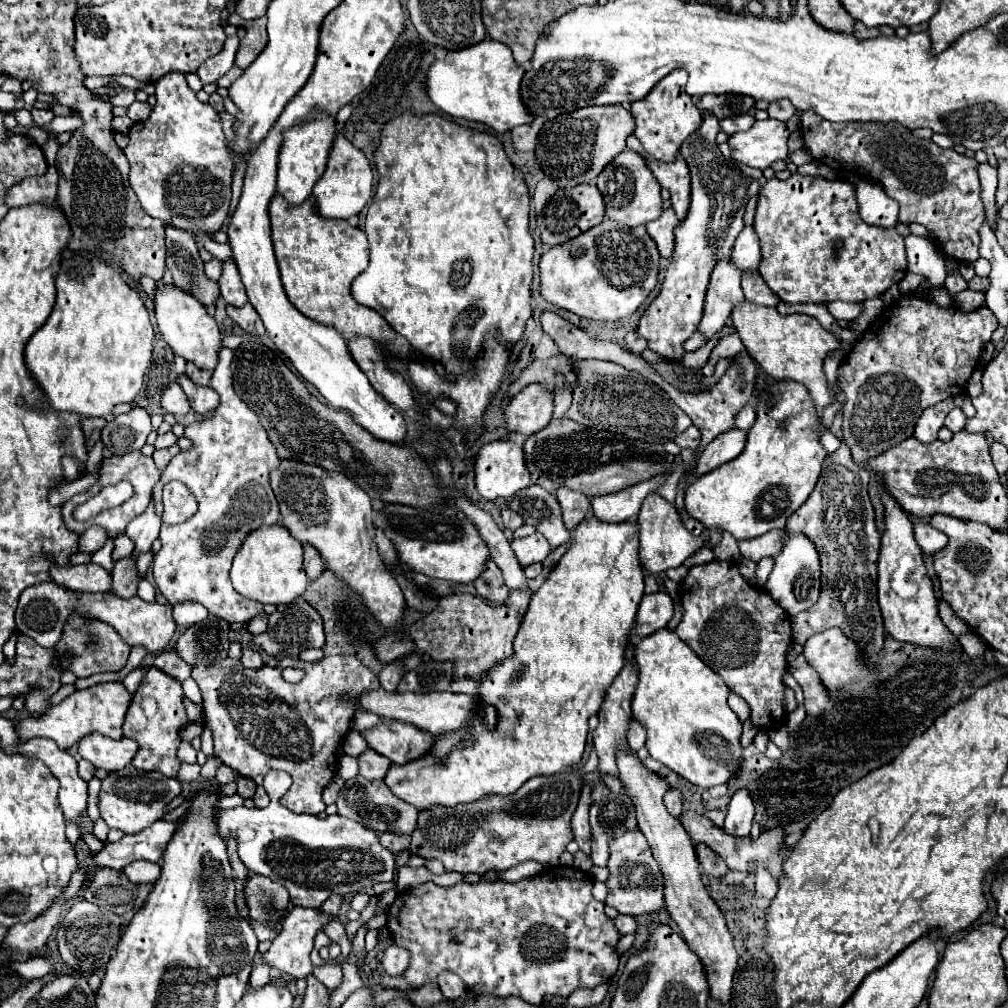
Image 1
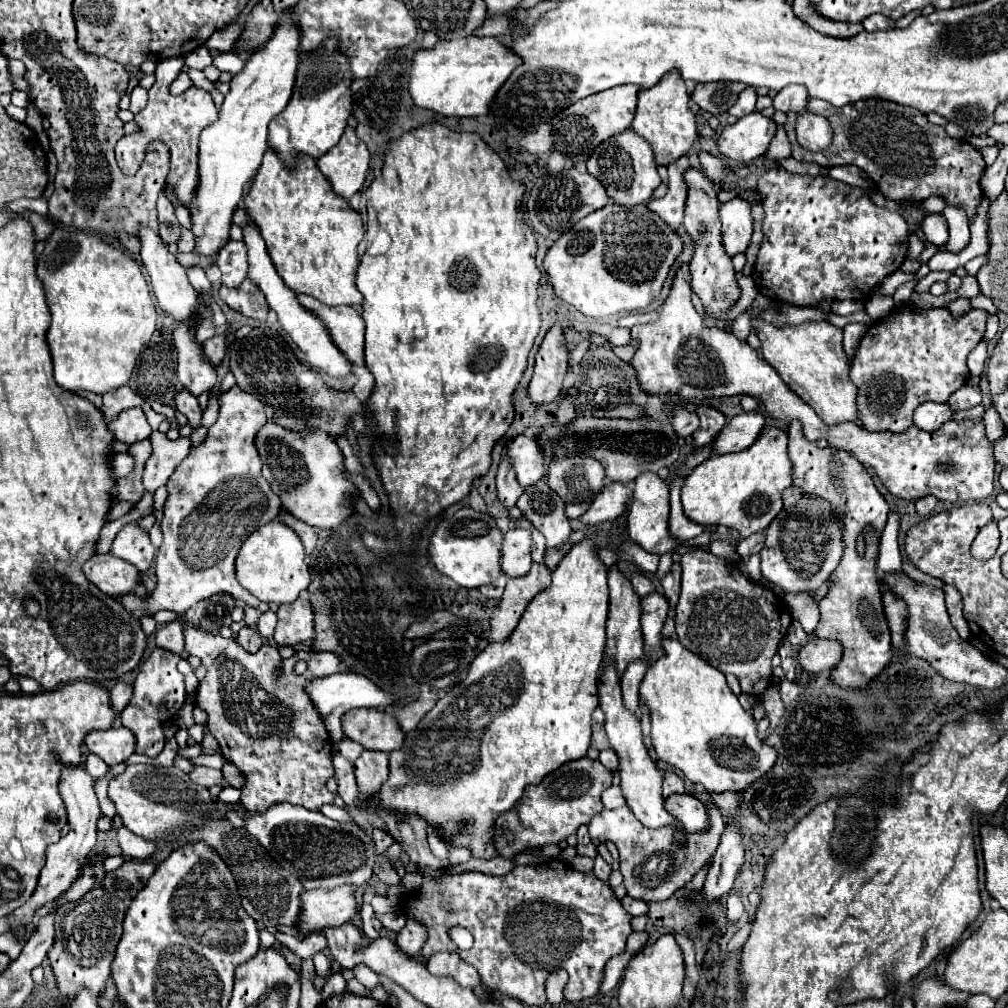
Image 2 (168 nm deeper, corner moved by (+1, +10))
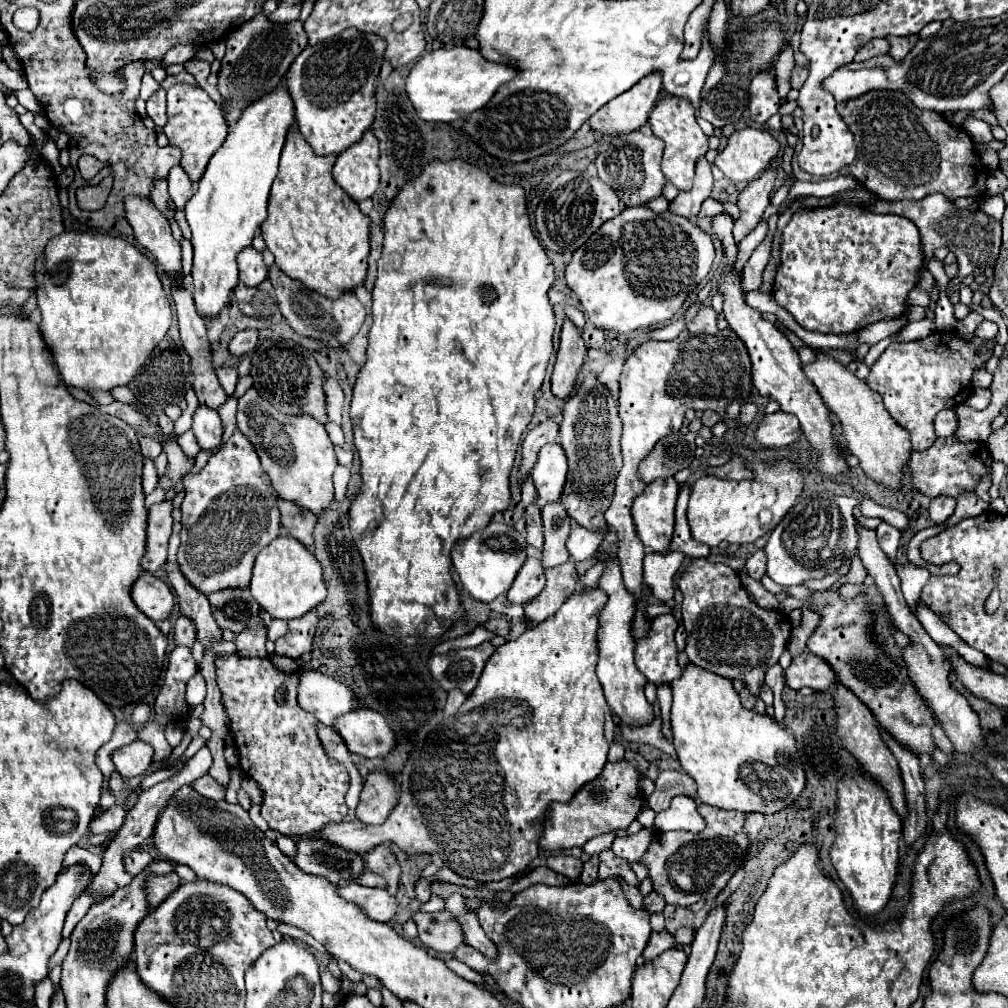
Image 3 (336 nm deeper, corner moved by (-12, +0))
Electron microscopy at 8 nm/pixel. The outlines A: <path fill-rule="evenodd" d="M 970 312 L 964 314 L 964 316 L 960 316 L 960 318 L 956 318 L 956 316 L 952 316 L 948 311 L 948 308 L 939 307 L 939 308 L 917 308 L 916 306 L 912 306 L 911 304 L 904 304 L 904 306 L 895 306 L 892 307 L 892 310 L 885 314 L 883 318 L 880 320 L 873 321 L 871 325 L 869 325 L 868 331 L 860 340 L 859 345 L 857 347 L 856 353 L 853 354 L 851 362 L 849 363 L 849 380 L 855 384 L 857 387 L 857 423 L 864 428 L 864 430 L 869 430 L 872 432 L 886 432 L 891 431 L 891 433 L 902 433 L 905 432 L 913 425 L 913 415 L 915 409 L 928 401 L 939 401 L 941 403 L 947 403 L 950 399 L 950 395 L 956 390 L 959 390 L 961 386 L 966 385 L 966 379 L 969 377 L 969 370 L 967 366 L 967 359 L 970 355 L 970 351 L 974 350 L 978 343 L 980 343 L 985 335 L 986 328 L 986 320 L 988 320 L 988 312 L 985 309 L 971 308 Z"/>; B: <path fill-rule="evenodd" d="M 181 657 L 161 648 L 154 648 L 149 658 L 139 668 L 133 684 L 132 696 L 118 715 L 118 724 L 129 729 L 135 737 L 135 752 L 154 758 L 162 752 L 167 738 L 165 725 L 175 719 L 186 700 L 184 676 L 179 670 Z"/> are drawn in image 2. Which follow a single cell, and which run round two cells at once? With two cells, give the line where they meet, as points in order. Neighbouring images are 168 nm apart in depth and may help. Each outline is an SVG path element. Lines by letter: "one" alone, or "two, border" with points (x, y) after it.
A: one
B: one

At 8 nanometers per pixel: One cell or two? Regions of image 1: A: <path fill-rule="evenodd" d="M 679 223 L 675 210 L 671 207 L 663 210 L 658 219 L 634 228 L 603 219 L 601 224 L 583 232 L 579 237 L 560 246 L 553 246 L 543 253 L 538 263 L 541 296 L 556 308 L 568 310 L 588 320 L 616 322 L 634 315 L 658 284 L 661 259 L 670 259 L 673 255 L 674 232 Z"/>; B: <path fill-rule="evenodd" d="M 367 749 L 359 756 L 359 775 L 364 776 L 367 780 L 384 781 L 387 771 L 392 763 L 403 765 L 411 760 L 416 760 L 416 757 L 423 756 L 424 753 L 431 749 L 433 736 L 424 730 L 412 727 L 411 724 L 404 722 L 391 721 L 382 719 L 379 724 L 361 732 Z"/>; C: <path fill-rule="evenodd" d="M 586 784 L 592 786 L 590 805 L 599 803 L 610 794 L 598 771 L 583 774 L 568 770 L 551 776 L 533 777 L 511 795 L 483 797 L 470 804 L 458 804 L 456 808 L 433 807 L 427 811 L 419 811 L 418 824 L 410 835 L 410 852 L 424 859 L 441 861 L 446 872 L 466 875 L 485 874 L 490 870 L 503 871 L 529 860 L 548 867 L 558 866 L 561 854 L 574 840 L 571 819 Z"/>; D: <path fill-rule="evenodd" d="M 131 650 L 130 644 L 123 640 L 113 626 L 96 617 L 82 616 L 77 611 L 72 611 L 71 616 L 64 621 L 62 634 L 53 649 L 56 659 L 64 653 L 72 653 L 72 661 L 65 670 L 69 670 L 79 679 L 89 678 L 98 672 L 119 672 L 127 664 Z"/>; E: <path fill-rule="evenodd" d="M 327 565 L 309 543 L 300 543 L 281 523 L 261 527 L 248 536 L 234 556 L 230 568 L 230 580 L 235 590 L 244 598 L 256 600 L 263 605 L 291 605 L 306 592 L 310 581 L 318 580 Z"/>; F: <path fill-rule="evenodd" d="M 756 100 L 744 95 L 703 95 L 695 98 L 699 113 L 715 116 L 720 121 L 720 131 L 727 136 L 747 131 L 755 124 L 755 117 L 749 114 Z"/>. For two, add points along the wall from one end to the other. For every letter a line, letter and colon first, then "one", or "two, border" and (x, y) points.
A: two, border (646, 225), (646, 232), (656, 244), (662, 257)
B: two, border (367, 747), (384, 755), (391, 763)
C: one
D: one
E: two, border (302, 543), (302, 569), (310, 580)
F: two, border (748, 113), (739, 113), (720, 121)

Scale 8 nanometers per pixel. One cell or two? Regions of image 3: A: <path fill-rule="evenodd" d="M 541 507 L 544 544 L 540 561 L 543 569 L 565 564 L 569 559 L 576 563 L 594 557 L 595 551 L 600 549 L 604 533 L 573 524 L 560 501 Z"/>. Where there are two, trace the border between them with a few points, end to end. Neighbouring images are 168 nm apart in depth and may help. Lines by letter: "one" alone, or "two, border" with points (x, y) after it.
A: two, border (573, 524), (564, 543), (570, 558)

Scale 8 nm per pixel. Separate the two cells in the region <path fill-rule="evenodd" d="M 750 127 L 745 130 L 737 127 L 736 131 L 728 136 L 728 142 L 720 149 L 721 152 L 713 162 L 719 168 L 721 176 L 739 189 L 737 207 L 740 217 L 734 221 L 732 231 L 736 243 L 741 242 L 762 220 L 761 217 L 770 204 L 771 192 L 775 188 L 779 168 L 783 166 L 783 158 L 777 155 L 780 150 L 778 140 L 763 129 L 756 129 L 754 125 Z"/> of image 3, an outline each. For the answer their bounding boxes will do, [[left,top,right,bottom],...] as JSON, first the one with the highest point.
[[713,125,780,187],[733,156,783,243]]

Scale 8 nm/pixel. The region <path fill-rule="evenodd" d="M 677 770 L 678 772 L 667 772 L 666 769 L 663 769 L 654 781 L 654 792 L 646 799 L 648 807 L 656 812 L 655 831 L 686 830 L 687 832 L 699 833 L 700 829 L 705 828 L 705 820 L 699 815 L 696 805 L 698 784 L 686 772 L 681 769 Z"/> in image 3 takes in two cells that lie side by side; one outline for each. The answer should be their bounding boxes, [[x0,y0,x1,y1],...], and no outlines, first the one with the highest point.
[[646,769,698,813],[655,796,705,833]]

